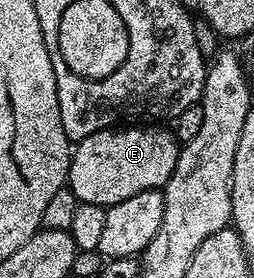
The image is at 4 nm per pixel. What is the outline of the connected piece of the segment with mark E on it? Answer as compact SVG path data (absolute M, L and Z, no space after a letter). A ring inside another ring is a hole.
M124 126L98 130L73 147L72 161L68 167L67 187L72 189L79 203L111 206L118 202L126 202L126 198L134 198L134 194L142 194L142 190L163 189L170 174L174 174L174 166L180 157L181 145L171 131L163 132L160 126L152 126L156 128L120 127Z

